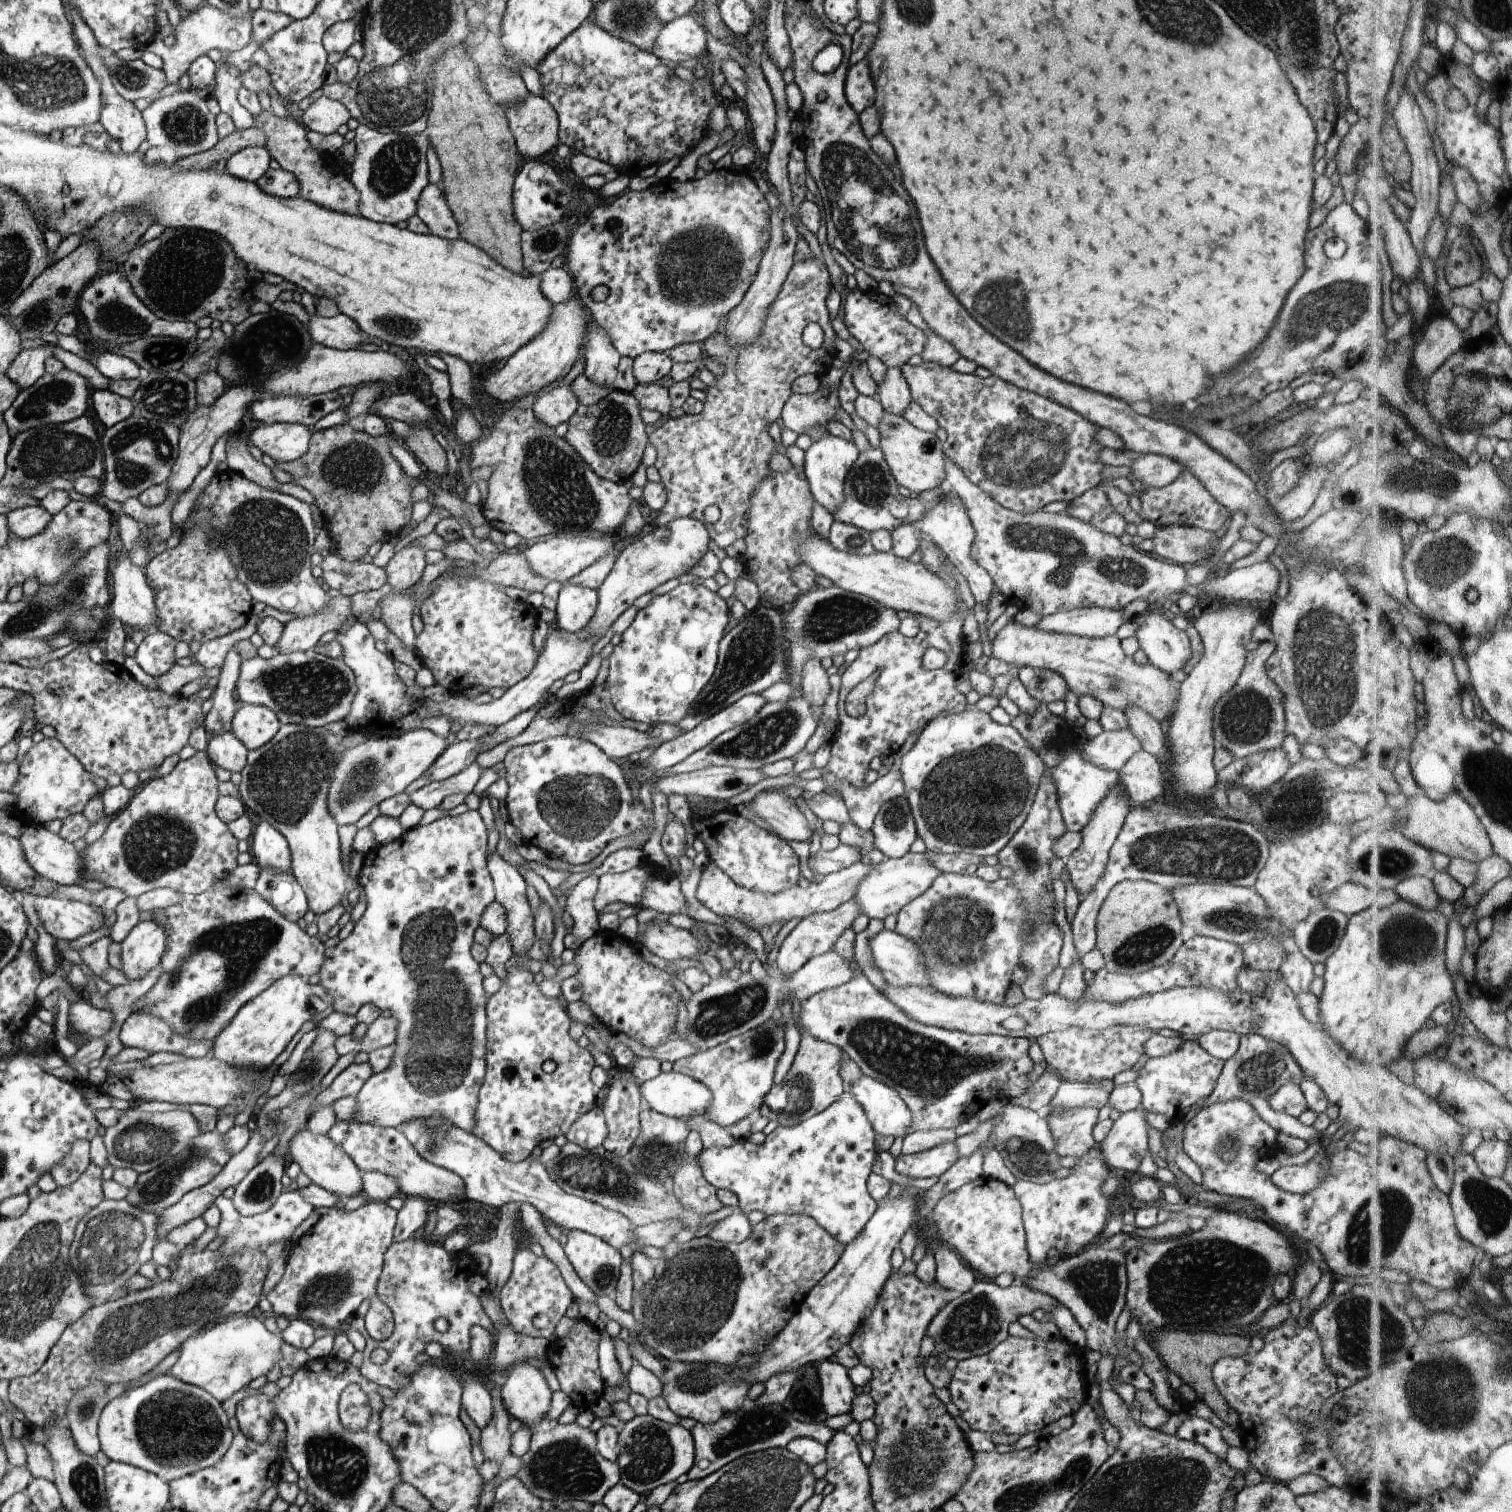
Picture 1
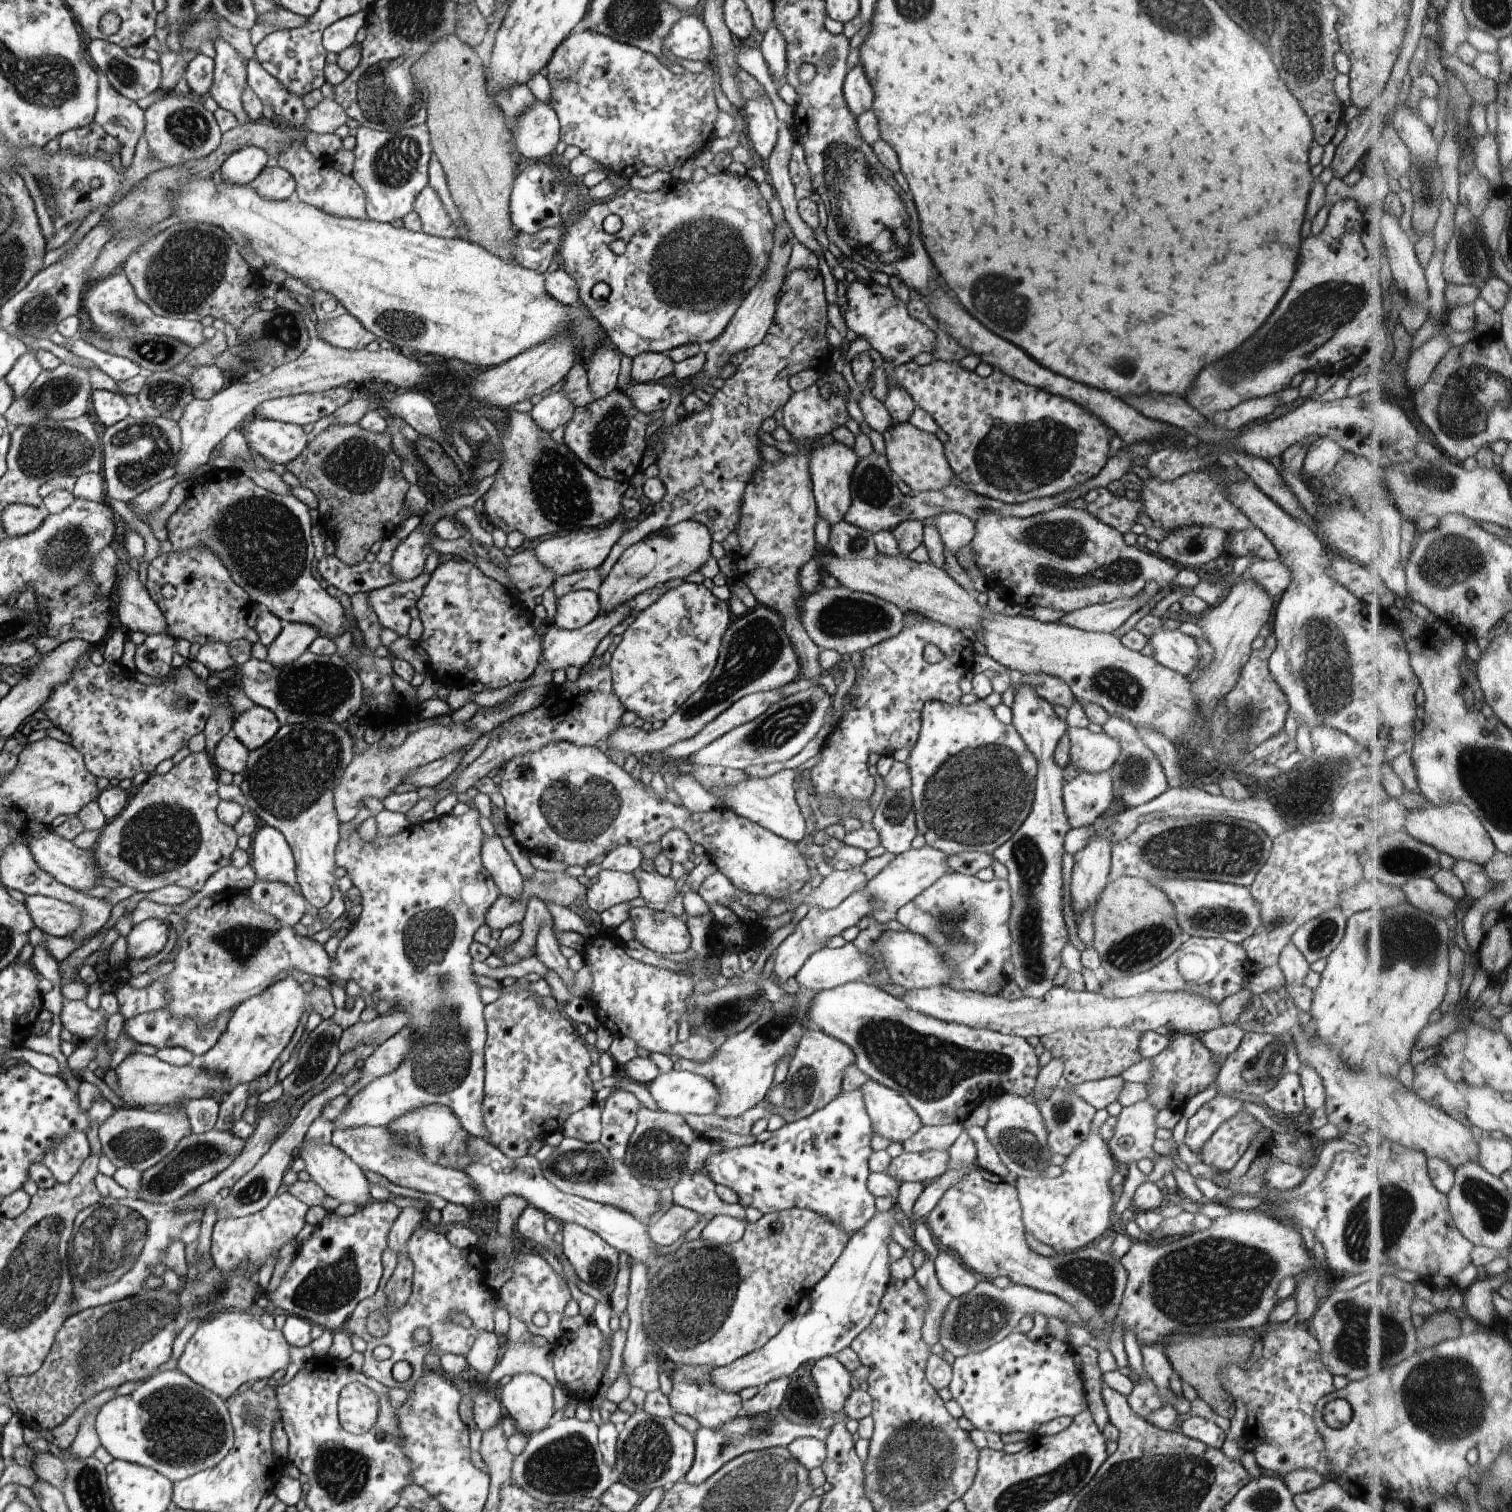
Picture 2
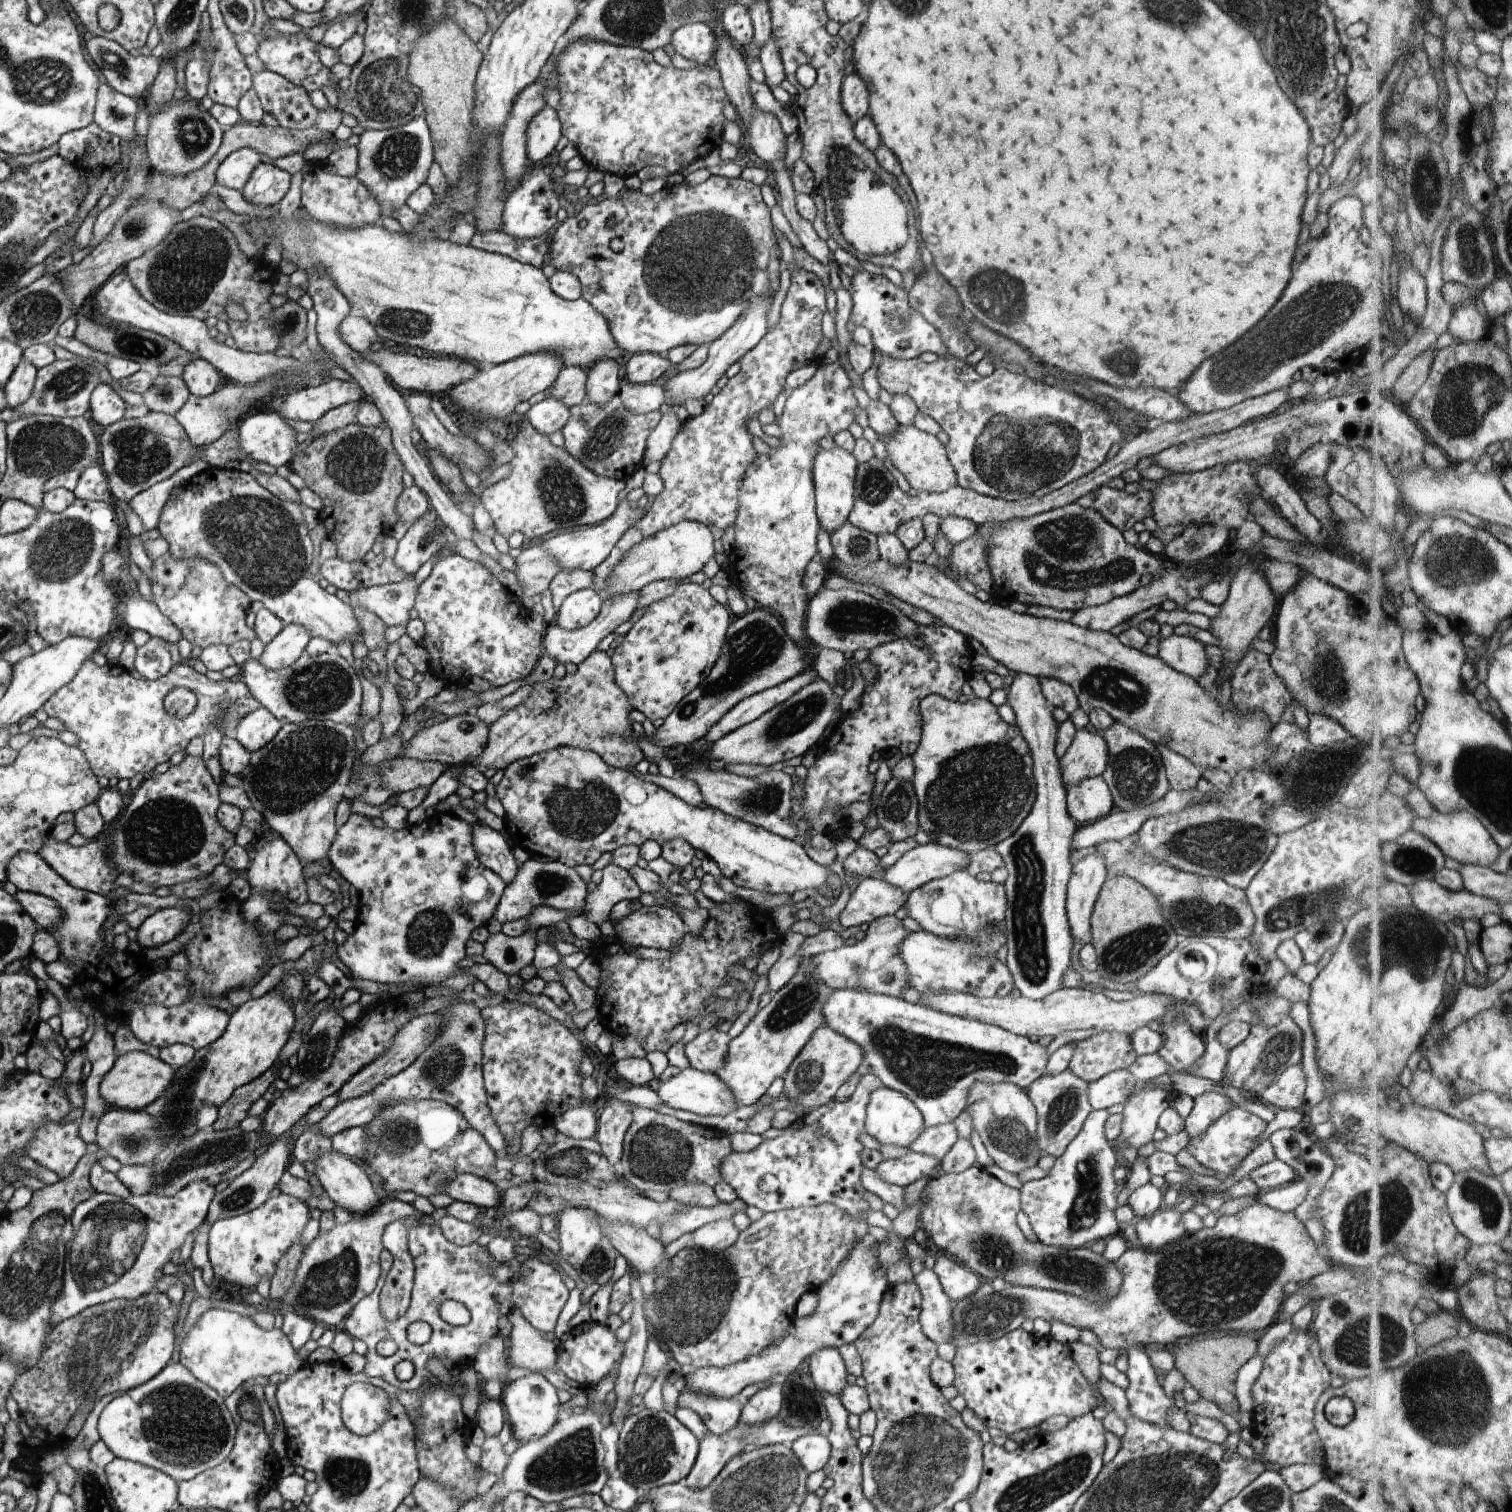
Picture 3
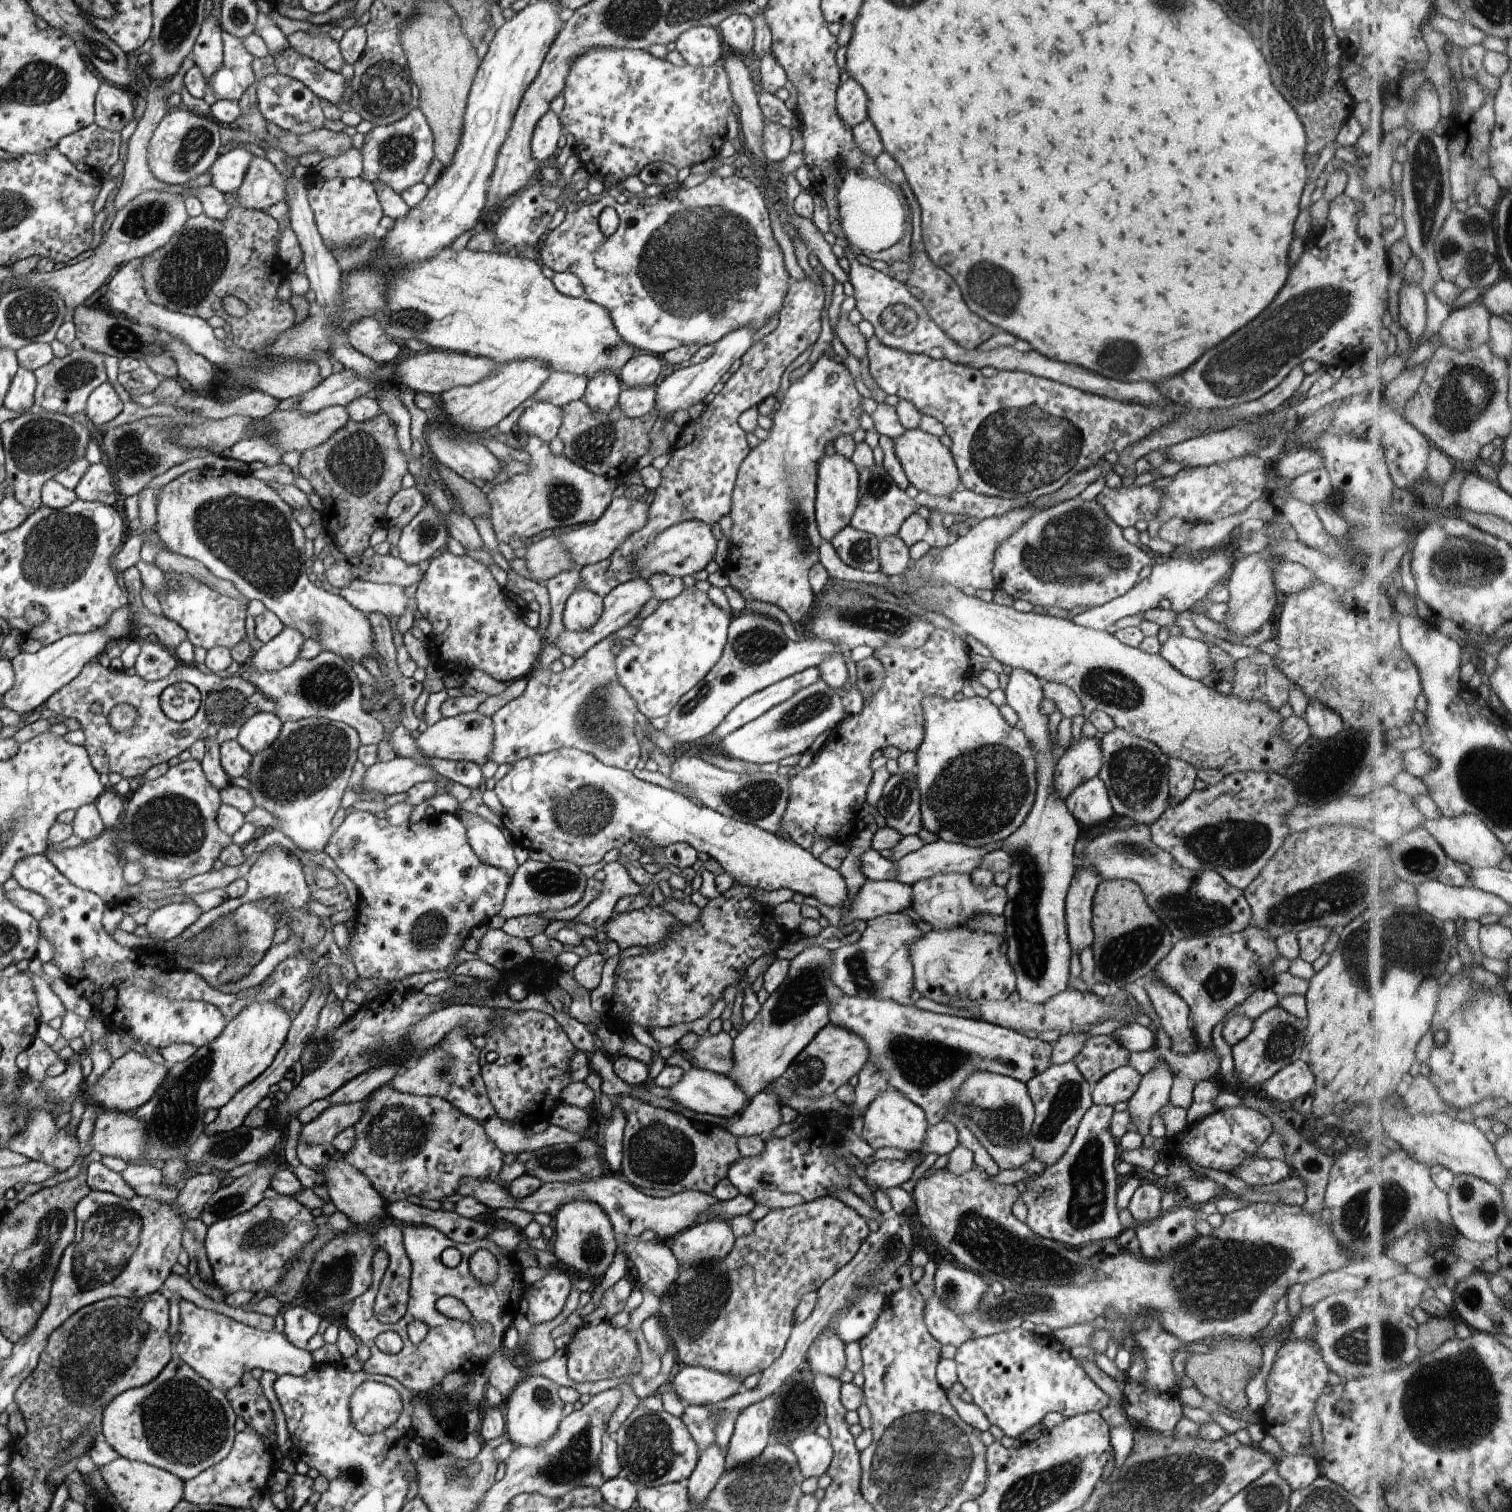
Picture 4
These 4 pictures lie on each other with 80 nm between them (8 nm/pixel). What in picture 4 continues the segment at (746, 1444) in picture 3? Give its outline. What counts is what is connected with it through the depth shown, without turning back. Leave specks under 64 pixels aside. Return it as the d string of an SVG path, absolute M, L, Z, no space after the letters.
M712 1442L699 1456L694 1473L685 1481L687 1492L694 1505L704 1503L710 1490L716 1486L726 1471L726 1453L716 1442Z

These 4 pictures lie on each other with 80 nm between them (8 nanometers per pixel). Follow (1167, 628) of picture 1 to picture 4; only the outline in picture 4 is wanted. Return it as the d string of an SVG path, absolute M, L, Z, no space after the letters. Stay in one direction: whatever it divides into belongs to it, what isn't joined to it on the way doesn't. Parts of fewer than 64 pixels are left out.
M1170 636L1161 645L1159 654L1181 674L1197 681L1206 678L1213 669L1211 648L1201 639Z

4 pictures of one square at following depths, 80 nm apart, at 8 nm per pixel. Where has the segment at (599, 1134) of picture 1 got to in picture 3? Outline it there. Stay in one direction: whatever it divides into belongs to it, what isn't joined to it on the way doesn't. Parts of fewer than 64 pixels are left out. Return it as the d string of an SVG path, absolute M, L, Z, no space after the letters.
M590 1103L566 1110L554 1125L557 1132L574 1139L594 1139L598 1132L598 1116Z

